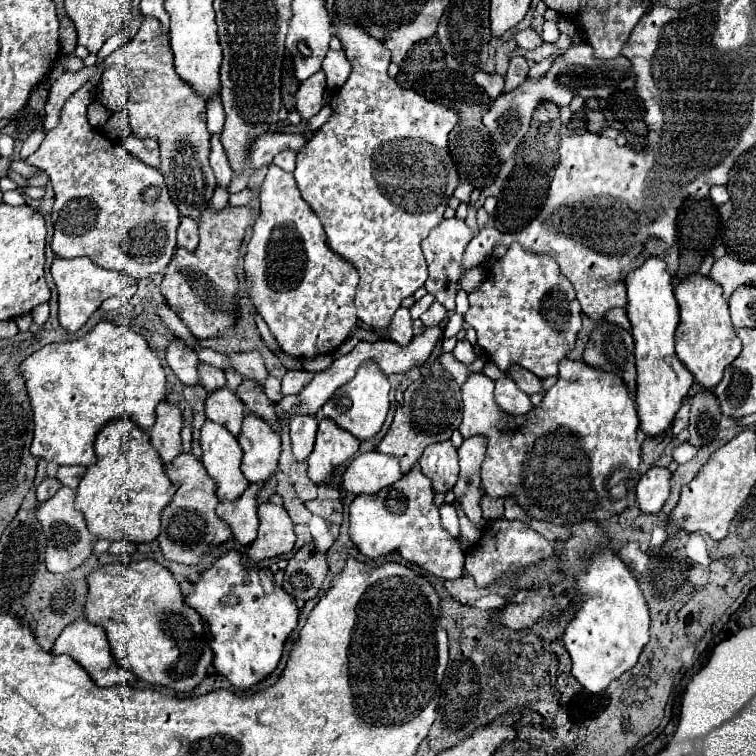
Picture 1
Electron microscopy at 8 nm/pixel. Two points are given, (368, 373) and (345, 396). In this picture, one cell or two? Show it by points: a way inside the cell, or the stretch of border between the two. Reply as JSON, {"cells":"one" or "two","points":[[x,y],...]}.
{"cells":"one","points":[[348,389]]}

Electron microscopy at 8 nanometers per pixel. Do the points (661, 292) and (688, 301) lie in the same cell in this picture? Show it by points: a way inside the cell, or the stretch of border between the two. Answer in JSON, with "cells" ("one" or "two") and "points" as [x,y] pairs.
{"cells":"two","points":[[675,283],[674,295],[680,310],[679,325],[675,334],[676,353],[679,360],[684,362],[689,372],[693,374],[694,381]]}

